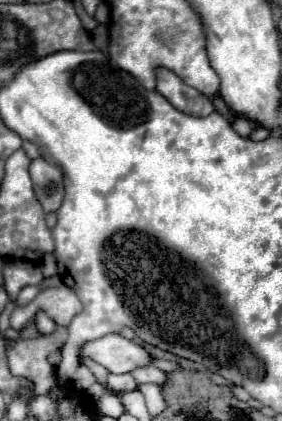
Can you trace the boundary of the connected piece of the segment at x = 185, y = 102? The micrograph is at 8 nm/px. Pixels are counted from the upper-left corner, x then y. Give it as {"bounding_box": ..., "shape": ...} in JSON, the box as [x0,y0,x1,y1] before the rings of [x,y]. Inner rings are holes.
{"bounding_box":[155,67,213,117],"shape":[[[159,67],[155,75],[157,75],[157,93],[161,93],[175,109],[193,117],[207,117],[209,113],[213,113],[213,103],[209,107],[209,99],[205,97],[205,111],[203,111],[203,95],[197,89],[185,85],[173,71]]]}

